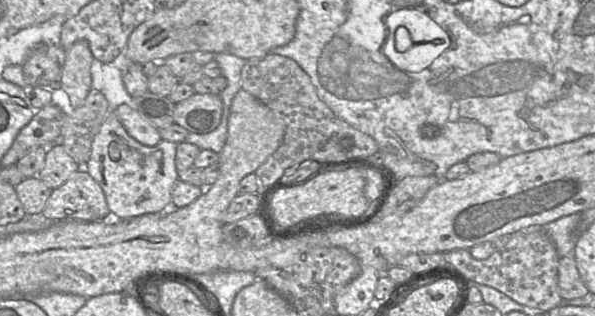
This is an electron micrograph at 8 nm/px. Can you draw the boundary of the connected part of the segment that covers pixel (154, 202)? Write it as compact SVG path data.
M111 111L96 134L91 148L91 154L84 169L101 186L114 219L132 219L145 214L157 213L172 202L172 188L178 180L178 171L175 166L177 151L175 142L161 140L155 146L146 146L132 138L114 111Z

